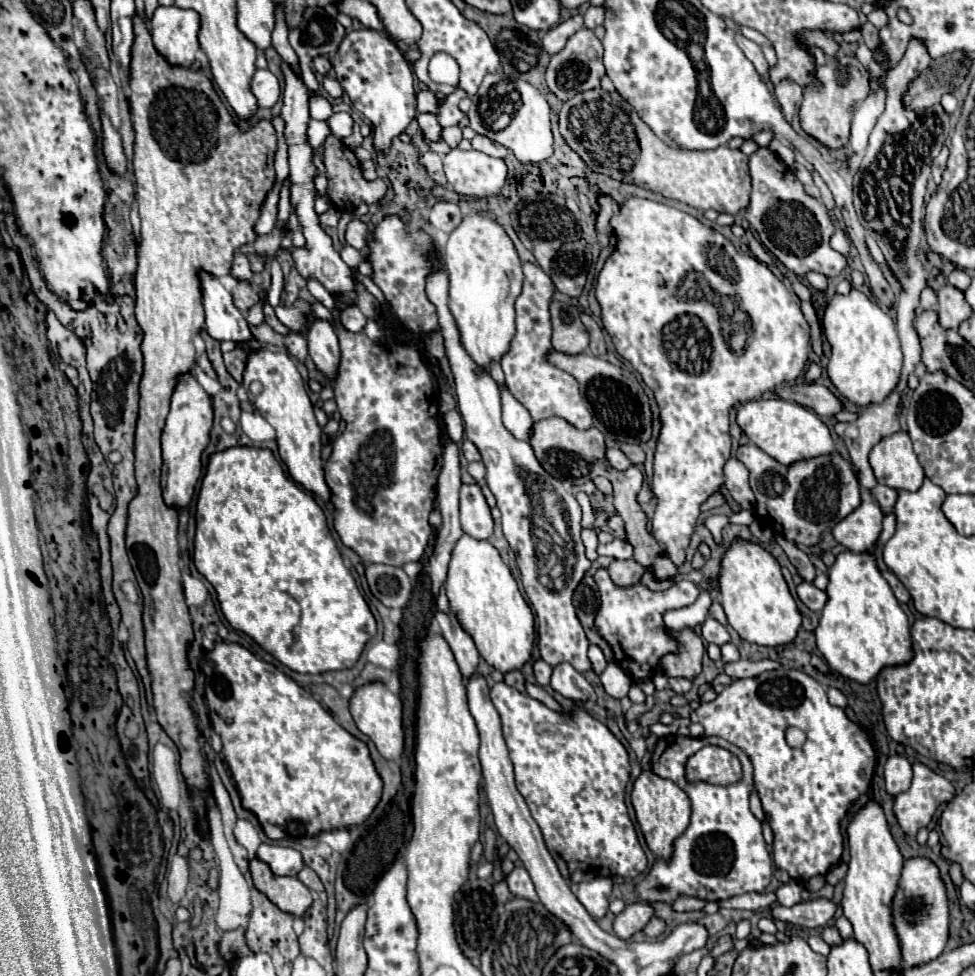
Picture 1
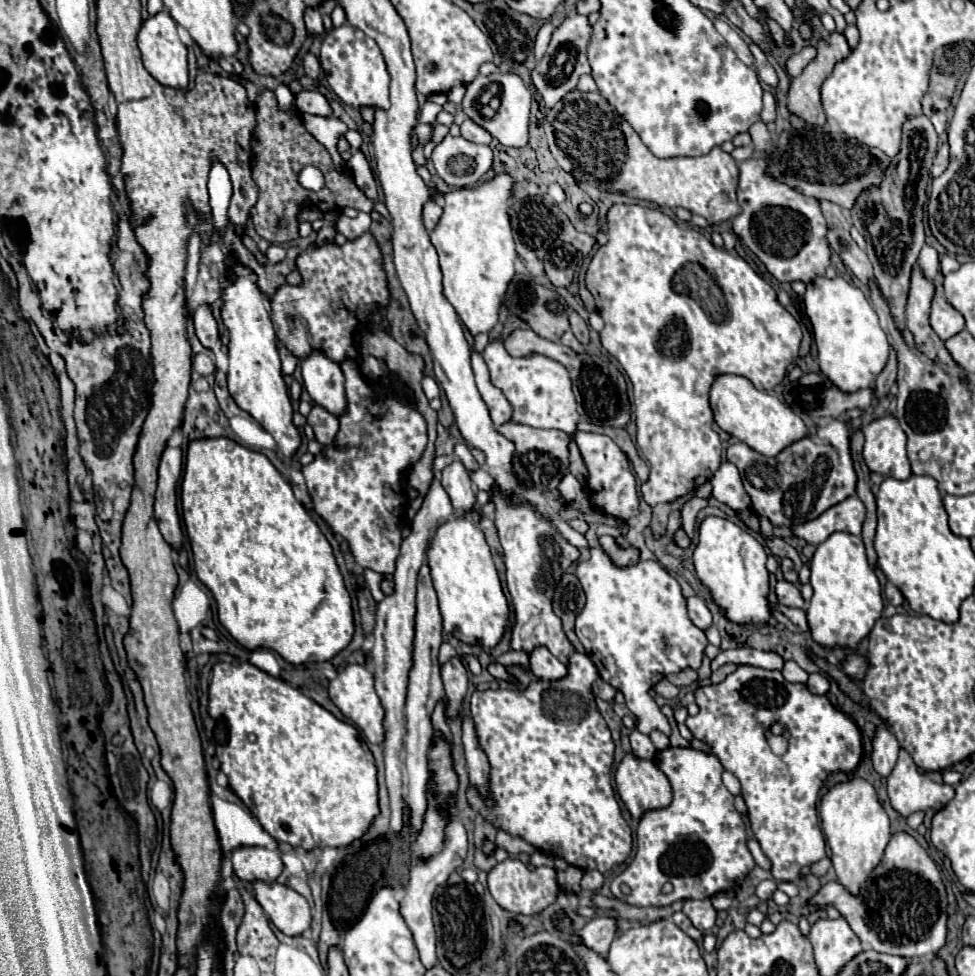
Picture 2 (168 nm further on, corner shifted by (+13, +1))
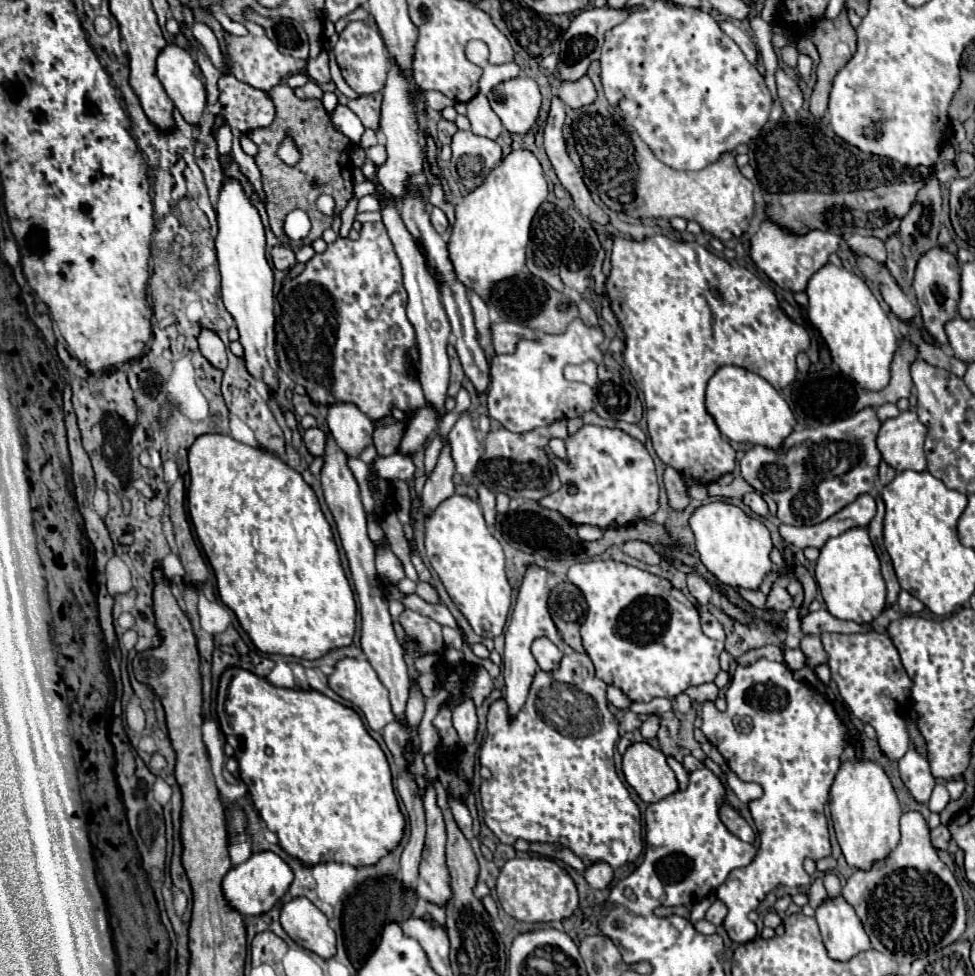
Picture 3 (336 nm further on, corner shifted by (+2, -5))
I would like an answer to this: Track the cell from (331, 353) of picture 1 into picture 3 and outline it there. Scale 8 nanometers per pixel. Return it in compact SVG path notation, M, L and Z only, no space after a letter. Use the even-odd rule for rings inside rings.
M354 404L328 406L328 428L348 458L358 458L372 444L374 424Z

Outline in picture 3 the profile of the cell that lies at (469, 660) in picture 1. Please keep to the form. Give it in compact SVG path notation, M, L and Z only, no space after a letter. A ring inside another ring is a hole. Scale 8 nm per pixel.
M466 700L460 706L456 706L454 714L452 714L452 720L454 720L454 728L460 736L460 742L462 744L472 744L474 738L476 738L476 732L478 732L478 718L476 718L474 702Z

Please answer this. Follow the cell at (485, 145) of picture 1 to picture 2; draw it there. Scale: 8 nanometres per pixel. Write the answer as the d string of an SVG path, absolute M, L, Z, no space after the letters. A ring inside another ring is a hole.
M465 118L465 122L461 124L461 136L473 144L489 146L489 142L491 142L491 134L487 130L483 130L481 126L477 126L475 122L471 122L469 118Z

